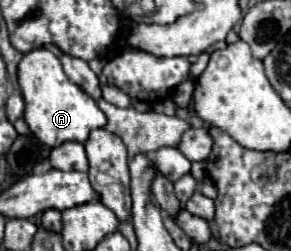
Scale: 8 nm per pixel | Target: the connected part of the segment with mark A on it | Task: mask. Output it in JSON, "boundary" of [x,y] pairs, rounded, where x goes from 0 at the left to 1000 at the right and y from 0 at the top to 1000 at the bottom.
{"boundary":[[[120,191],[79,215],[65,247],[65,343],[86,398],[79,478],[107,510],[113,542],[168,590],[189,590],[237,558],[285,574],[306,550],[313,518],[354,510],[368,486],[333,406],[223,303],[203,231],[162,191]]]}

